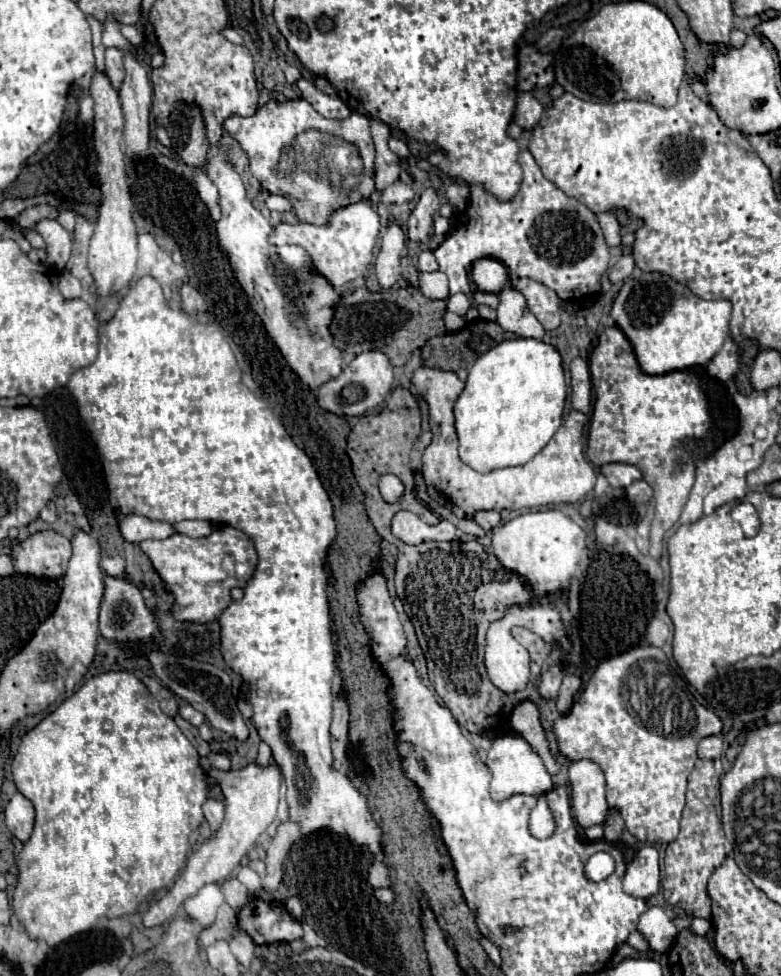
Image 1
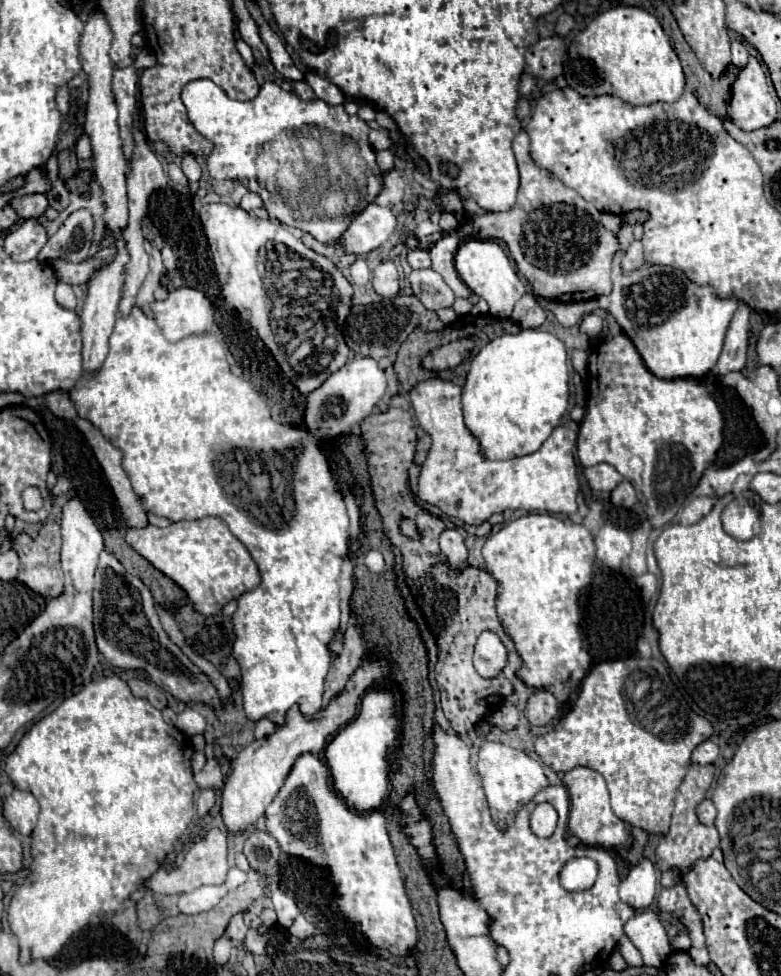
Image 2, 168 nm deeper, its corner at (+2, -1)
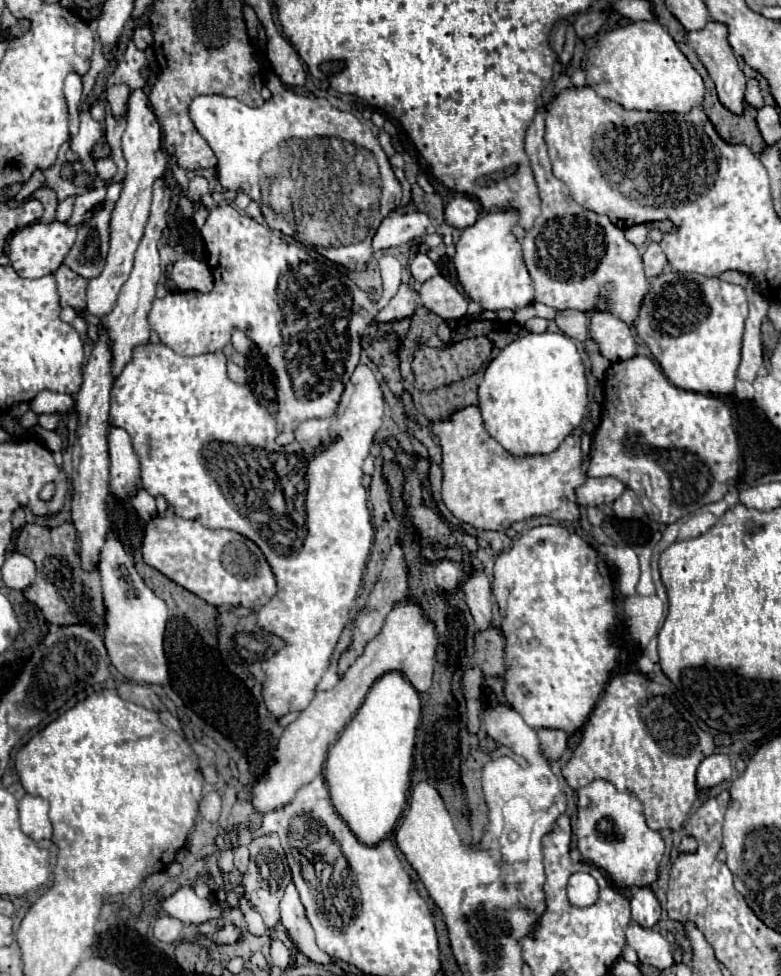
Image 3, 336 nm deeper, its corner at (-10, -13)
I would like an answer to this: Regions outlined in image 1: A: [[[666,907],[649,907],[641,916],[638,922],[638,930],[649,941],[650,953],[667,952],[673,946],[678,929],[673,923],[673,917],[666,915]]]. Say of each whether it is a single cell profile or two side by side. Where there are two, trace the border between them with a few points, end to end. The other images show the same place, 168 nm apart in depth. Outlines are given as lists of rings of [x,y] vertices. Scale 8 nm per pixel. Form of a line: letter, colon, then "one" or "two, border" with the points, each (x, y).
A: one

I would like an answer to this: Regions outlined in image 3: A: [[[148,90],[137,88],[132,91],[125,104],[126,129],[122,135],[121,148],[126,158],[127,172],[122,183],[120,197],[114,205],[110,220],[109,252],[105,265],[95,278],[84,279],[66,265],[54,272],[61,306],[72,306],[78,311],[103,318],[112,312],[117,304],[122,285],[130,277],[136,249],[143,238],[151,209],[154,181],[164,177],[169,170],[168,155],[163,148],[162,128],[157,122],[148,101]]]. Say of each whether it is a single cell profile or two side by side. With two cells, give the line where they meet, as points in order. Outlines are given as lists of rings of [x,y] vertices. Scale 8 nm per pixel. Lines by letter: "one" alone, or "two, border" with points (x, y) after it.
A: two, border (87, 279), (84, 306), (86, 309)

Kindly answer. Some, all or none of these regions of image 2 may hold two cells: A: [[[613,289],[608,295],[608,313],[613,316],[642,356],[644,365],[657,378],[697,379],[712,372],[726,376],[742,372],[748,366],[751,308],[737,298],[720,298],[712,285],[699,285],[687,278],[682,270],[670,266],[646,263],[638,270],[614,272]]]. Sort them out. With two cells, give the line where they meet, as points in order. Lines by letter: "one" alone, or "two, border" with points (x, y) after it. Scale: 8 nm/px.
A: two, border (739, 301), (725, 332), (722, 348), (713, 369), (714, 371)

